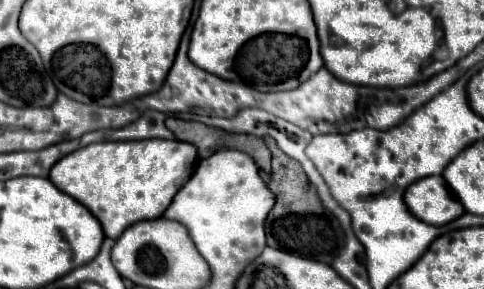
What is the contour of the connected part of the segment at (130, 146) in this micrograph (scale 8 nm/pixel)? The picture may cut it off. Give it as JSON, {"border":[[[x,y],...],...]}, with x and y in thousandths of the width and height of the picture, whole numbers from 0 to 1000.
{"border":[[[306,481],[194,495],[157,516],[103,585],[103,626],[169,702],[211,779],[215,813],[244,827],[273,772],[326,758],[355,702],[364,661],[397,606],[405,509],[380,488]]]}

